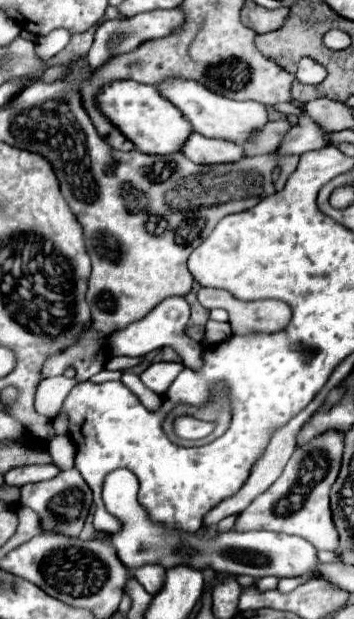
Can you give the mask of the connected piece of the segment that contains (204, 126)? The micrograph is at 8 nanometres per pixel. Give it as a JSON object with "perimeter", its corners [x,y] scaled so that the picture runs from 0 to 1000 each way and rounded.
{"perimeter":[[[480,128],[441,141],[525,186],[525,192],[542,199],[554,215],[582,218],[593,225],[638,225],[638,228],[684,234],[695,228],[712,228],[718,218],[729,218],[729,212],[757,199],[757,183],[740,166],[638,160],[627,153],[582,147],[582,141],[571,141],[565,134],[548,134],[548,131]]]}

